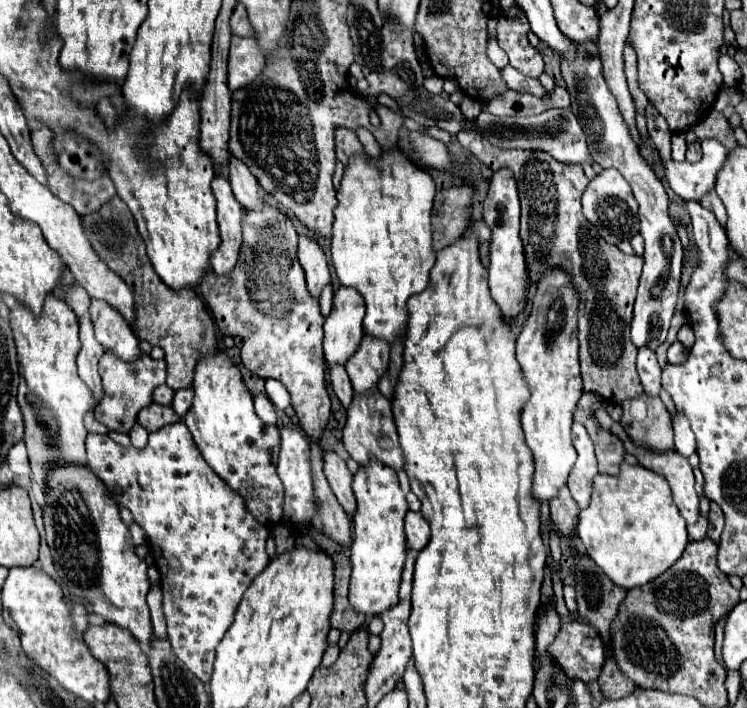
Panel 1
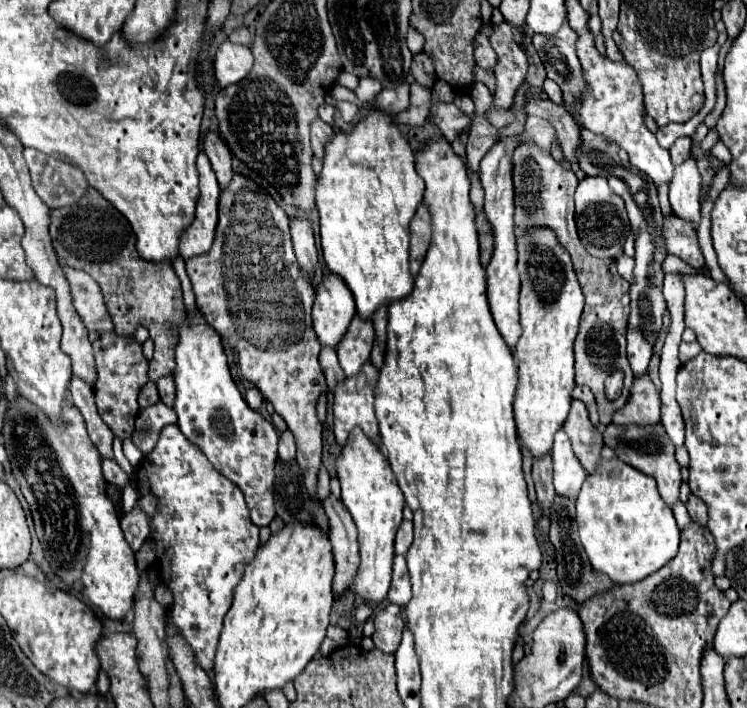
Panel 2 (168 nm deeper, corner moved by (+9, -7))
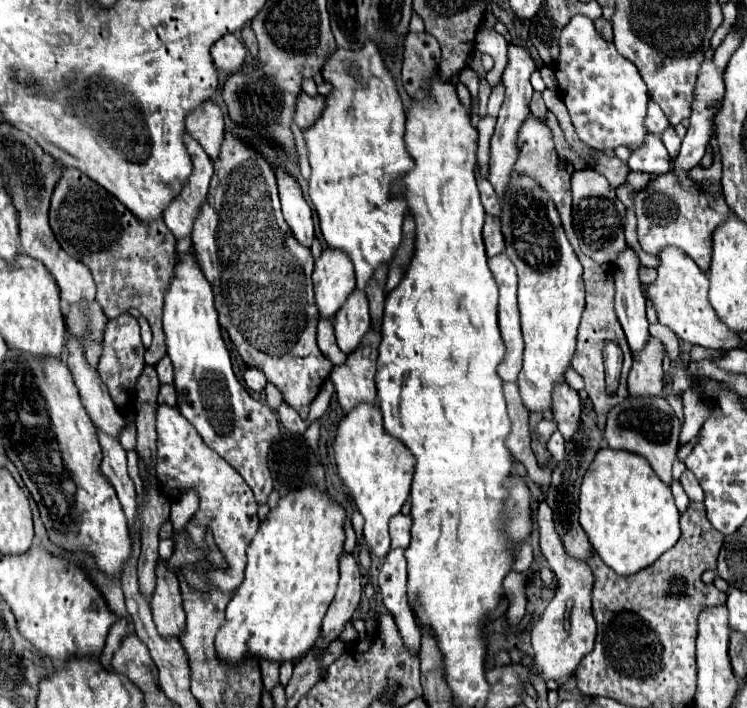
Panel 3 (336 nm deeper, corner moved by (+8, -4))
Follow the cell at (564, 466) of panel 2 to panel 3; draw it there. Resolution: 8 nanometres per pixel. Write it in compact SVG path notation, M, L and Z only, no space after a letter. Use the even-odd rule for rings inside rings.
M558 430L550 436L546 448L548 448L548 452L552 454L554 460L558 460L558 462L562 460L562 456L564 456L564 438L562 438L562 434Z

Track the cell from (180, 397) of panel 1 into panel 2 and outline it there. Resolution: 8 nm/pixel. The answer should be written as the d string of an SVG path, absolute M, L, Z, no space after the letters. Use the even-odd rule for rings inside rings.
M171 375L167 377L161 377L157 381L157 389L159 389L159 397L161 401L167 405L167 407L173 407L173 401L175 401L175 381Z

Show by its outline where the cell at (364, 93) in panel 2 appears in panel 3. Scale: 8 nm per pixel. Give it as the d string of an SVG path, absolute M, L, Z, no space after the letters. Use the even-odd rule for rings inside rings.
M370 40L360 50L336 48L322 66L322 76L332 84L332 92L326 96L326 106L322 108L320 118L306 130L302 130L308 162L310 162L310 180L308 194L318 214L320 230L330 248L344 250L356 270L358 288L366 288L366 282L372 278L372 272L382 264L390 262L400 238L402 238L402 220L408 210L402 198L390 198L392 184L402 178L412 166L412 158L404 146L404 106L396 90L394 78L388 72L378 46Z

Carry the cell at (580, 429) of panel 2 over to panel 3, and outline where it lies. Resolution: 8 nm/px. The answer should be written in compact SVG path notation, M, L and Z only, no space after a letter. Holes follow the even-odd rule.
M566 382L554 386L552 416L554 416L562 436L566 440L570 440L570 436L574 436L574 432L578 430L578 424L580 424L580 396Z

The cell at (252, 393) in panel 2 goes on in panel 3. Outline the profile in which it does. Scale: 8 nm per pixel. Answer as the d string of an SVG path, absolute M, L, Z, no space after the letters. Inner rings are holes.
M246 368L246 372L244 372L244 382L248 384L250 390L260 392L260 390L264 390L264 386L266 386L266 376L264 376L264 372L260 372L258 368Z

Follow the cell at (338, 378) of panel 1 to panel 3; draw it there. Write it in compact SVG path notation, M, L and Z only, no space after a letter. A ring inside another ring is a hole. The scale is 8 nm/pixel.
M320 318L320 320L318 320L316 340L318 340L318 348L322 350L324 356L328 356L328 360L330 360L332 364L342 364L342 362L346 360L346 354L340 352L338 344L336 344L332 320L328 320L328 318Z

